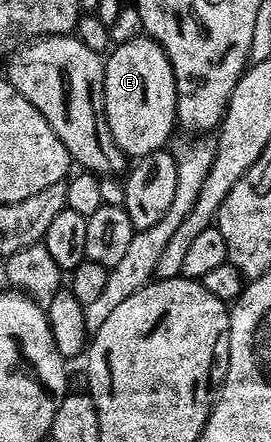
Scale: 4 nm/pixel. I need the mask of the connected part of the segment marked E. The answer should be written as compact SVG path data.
M138 36L114 45L104 64L105 119L117 146L133 160L162 149L177 122L177 89L167 52L154 38Z

